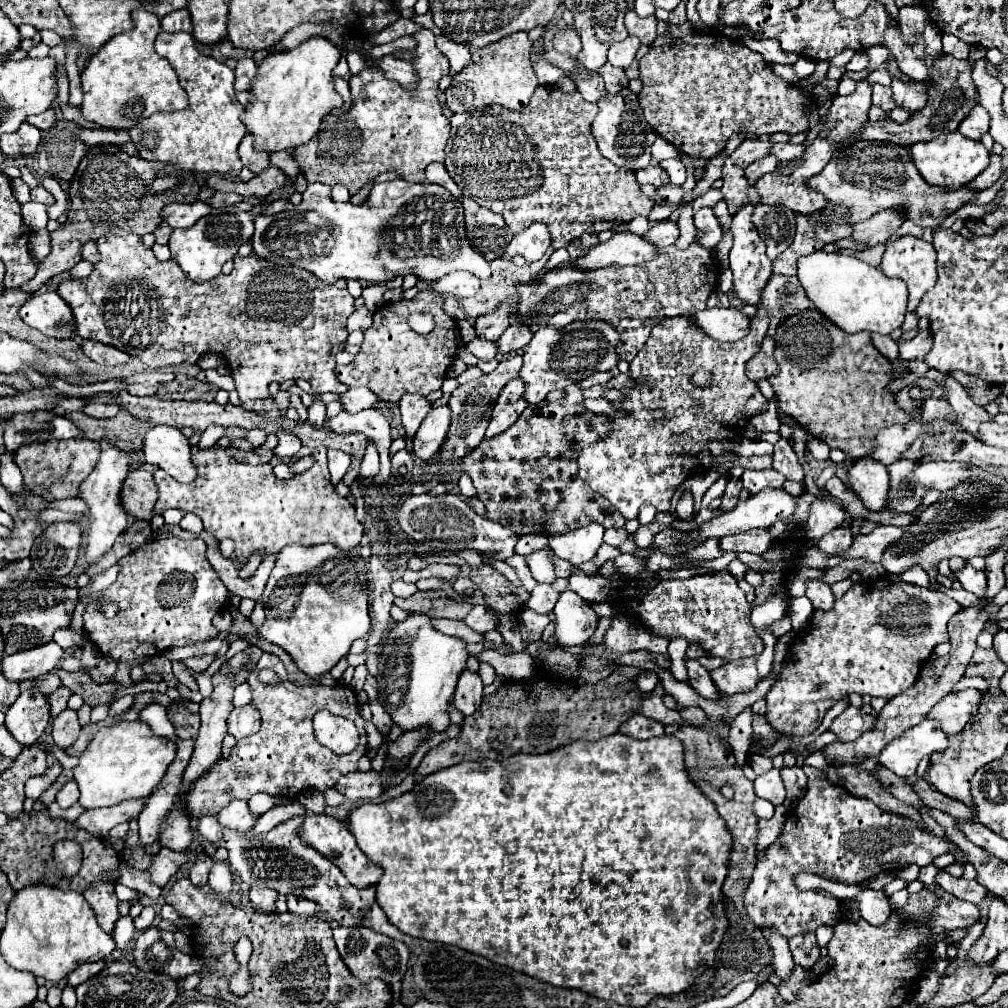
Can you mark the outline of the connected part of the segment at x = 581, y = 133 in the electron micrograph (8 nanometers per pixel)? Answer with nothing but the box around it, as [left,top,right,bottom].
[444,86,654,248]

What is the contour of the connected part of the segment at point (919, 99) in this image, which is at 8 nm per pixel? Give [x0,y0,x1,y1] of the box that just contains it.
[892,80,926,112]

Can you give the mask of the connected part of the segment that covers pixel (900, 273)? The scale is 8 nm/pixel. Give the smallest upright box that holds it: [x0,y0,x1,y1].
[880,236,936,312]

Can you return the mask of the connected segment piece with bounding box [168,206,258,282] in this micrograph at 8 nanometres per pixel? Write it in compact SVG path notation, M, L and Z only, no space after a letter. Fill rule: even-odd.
M226 206L226 208L216 208L208 216L200 218L188 230L174 230L170 236L170 242L168 242L172 260L194 282L206 282L206 280L216 278L222 270L222 264L226 260L232 260L236 256L238 248L252 238L252 234L254 234L252 218L256 214L258 212L254 208L250 212L244 212L244 210L238 210L236 206Z

